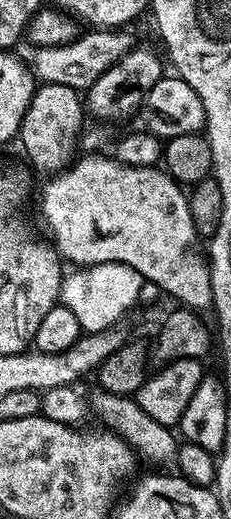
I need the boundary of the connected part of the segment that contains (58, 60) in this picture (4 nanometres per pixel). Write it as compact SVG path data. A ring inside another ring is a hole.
M94 28L89 31L79 33L78 37L73 38L68 44L63 46L44 46L33 51L34 62L32 61L32 70L42 82L51 82L52 84L64 84L68 88L79 92L89 91L92 84L96 84L96 80L100 80L100 76L104 76L104 72L108 72L108 68L112 68L119 62L123 56L130 50L135 49L136 42L127 31L122 28Z

